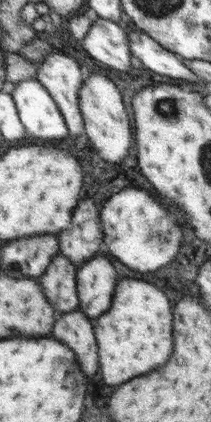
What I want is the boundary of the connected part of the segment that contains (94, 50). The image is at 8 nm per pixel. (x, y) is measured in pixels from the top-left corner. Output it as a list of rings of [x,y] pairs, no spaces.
[[[97,16],[80,42],[98,64],[120,72],[128,72],[128,68],[134,70],[130,63],[132,55],[127,43],[127,33],[122,23]]]

